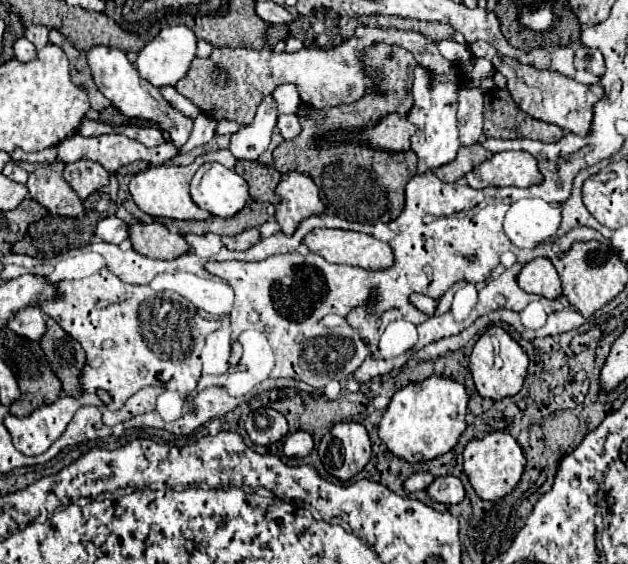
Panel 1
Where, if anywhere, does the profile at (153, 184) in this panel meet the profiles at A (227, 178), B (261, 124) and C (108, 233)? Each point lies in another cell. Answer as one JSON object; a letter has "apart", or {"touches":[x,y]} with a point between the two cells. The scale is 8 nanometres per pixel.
{"A":{"touches":[191,179]},"B":{"touches":[232,154]},"C":"apart"}

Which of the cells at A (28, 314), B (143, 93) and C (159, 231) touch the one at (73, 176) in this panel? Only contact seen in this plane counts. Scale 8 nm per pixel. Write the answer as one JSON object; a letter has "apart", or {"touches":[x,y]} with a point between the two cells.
{"A":"apart","B":"apart","C":"apart"}

